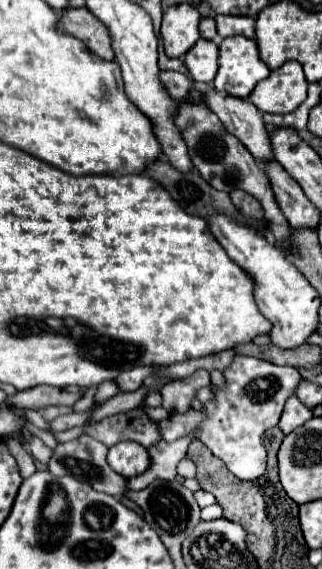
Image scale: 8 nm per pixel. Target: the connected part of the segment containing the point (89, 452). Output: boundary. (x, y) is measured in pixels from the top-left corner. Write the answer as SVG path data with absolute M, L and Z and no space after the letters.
M80 436L72 442L60 442L52 448L52 458L48 460L48 470L56 476L72 476L80 482L90 484L94 490L110 494L120 498L126 492L126 478L122 478L120 474L116 474L108 462L106 462L106 452L108 448L102 442L92 440L90 436Z

